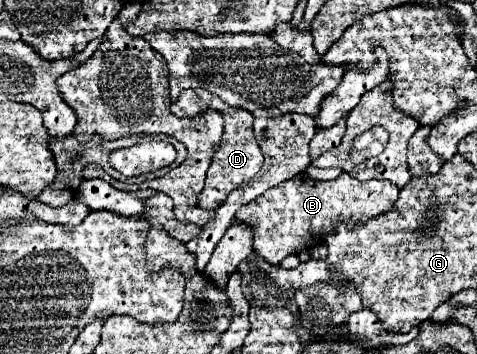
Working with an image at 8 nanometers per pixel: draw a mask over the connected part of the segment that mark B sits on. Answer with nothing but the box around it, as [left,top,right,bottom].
[236,173,398,265]

